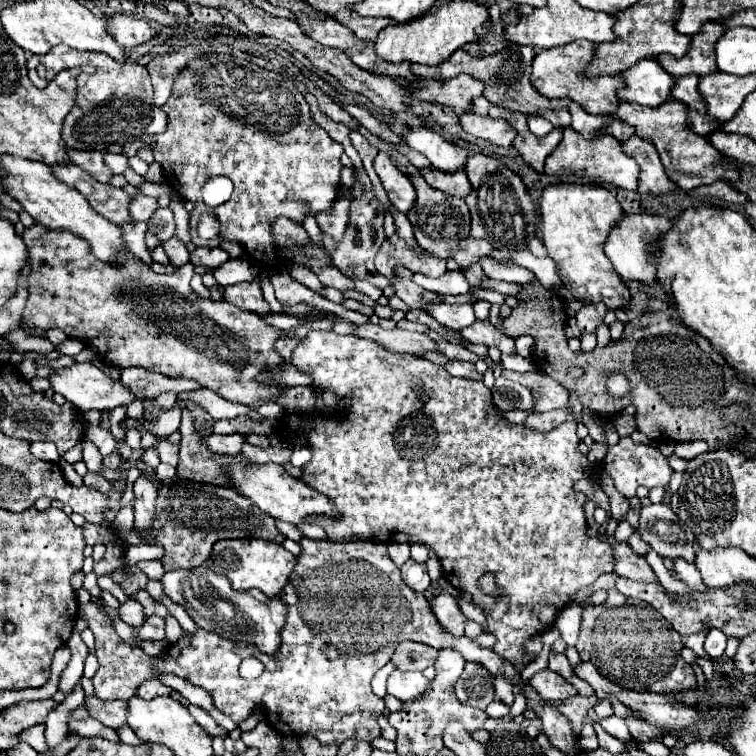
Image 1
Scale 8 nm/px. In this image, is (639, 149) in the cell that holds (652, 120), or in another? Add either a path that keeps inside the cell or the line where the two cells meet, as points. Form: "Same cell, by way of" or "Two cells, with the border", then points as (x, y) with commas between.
Two cells, with the border (635, 135), (639, 136), (642, 140), (647, 140), (653, 144), (653, 147), (656, 147), (658, 156), (666, 171), (666, 176), (678, 186), (678, 189)

